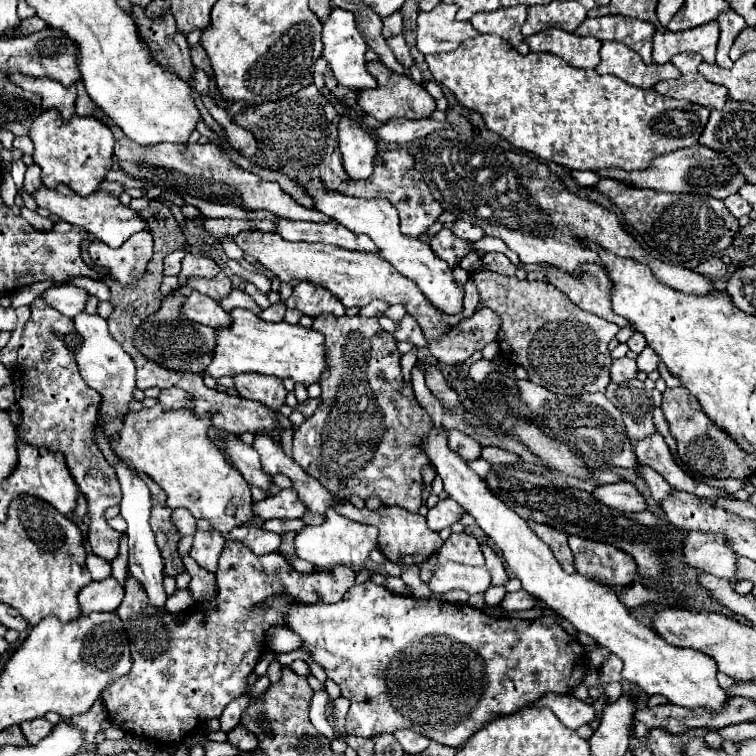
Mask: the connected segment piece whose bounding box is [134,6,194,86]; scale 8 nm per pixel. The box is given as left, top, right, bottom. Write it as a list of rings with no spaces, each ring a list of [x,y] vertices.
[[[134,6],[134,18],[138,30],[146,38],[148,46],[156,62],[164,68],[180,76],[192,86],[194,80],[194,64],[190,60],[190,50],[184,36],[176,36],[176,24],[172,24],[172,16],[164,16],[164,20],[148,20],[142,8]]]

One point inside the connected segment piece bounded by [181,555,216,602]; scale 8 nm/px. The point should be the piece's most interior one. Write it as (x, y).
(203, 584)

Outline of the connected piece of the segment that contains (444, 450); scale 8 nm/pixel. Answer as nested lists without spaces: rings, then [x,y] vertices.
[[[432,428],[432,436],[424,442],[424,452],[434,464],[436,472],[444,482],[444,490],[452,500],[456,500],[468,514],[474,516],[478,526],[502,552],[508,568],[522,582],[522,588],[532,596],[544,600],[552,610],[562,614],[578,632],[592,636],[600,646],[610,648],[624,662],[622,680],[638,684],[646,694],[662,694],[672,704],[684,708],[704,708],[710,714],[720,714],[726,706],[728,694],[720,688],[716,674],[716,662],[702,652],[692,652],[688,648],[676,648],[664,642],[654,630],[642,626],[630,612],[620,604],[614,590],[600,586],[584,576],[566,574],[560,562],[554,558],[548,544],[544,544],[532,528],[502,500],[498,500],[478,474],[466,468],[466,462],[456,456],[446,444],[446,430],[438,432]]]

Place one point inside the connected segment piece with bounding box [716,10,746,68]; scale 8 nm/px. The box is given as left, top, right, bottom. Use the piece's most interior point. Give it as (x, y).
(730, 23)

